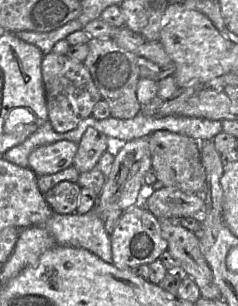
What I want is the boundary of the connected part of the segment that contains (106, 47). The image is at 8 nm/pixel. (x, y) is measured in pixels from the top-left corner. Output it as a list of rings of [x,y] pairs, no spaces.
[[[91,38],[88,42],[89,52],[84,65],[102,97],[110,107],[111,116],[118,119],[135,117],[142,108],[136,97],[140,78],[134,52],[119,47],[112,38]]]

